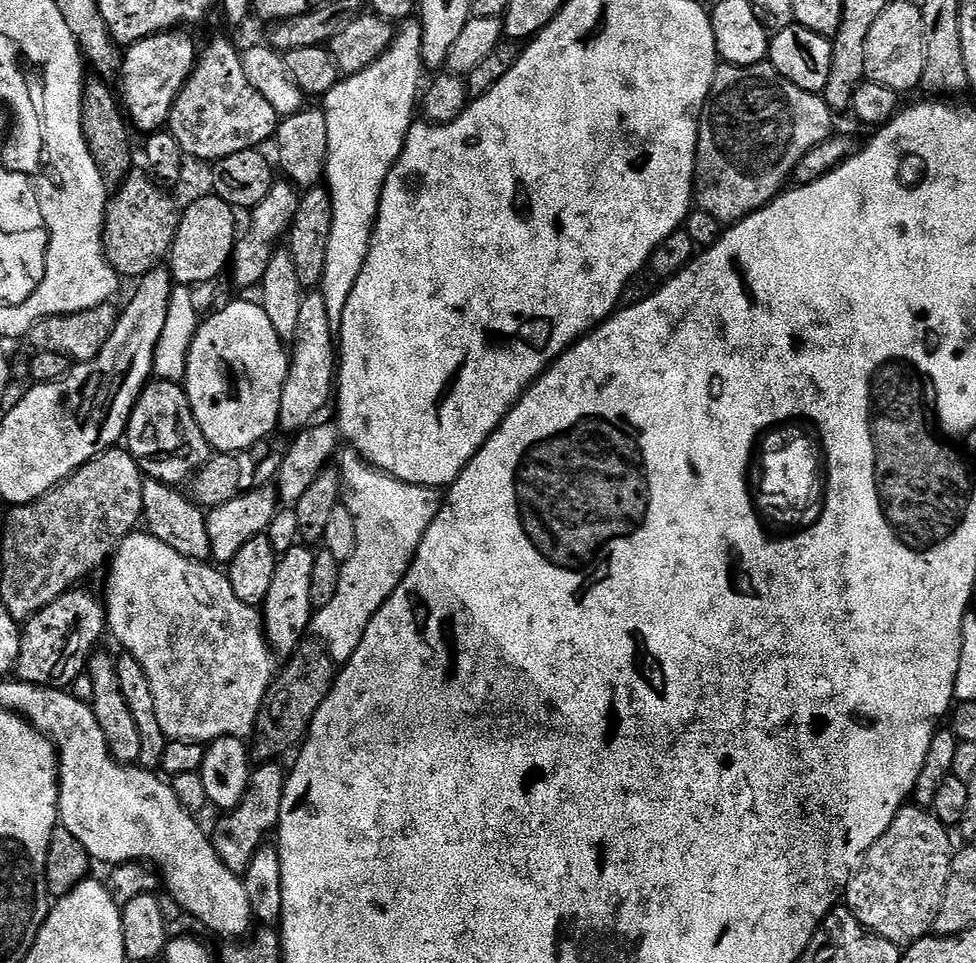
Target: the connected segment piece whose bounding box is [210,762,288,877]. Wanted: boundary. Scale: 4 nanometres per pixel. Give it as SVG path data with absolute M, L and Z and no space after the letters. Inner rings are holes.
M264 762L253 767L248 789L240 805L237 808L225 811L221 815L224 817L217 822L216 829L211 829L210 839L218 858L222 858L226 870L230 870L235 876L243 877L244 871L250 866L250 862L254 862L254 854L258 854L260 847L266 843L267 836L264 835L267 832L275 833L277 831L282 814L282 794L286 790L286 782L288 781L288 772L282 765L283 763L280 762Z

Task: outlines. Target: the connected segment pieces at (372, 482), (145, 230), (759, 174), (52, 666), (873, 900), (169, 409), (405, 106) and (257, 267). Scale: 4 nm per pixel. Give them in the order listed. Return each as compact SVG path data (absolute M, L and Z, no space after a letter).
M350 447L339 453L339 460L342 502L354 517L358 546L354 546L351 558L341 563L334 599L328 605L315 609L311 631L334 663L343 666L354 650L358 650L374 614L378 614L390 594L398 590L426 530L430 530L430 522L434 522L440 513L442 492L438 488L402 482L363 460Z
M129 172L120 187L111 193L108 209L104 211L104 257L121 278L139 278L161 267L172 250L180 225L181 205L176 205L164 193L167 191L144 172Z
M721 63L704 111L700 114L700 133L696 147L696 183L694 204L699 211L714 214L721 225L731 226L750 214L761 212L771 200L785 191L792 180L792 172L822 142L833 135L834 113L823 95L807 92L790 82L771 63L755 64L739 68L733 64Z
M80 586L73 588L62 594L62 598L50 602L50 606L38 610L38 614L29 620L23 621L15 679L27 684L68 690L79 676L85 675L89 660L101 647L100 639L106 636L108 609L97 593L95 596L82 589Z
M919 806L901 807L886 834L874 842L846 889L846 907L874 934L907 946L932 932L954 855L949 829Z
M168 378L149 383L140 393L128 419L126 447L147 479L173 486L183 485L183 480L191 481L214 455L202 426L198 426L185 385Z
M404 22L399 25L398 39L393 43L392 47L382 57L378 58L378 62L374 62L370 66L366 66L366 70L362 70L353 76L344 76L340 83L334 86L334 90L330 90L322 98L322 111L326 116L326 130L330 134L330 146L328 147L328 171L326 173L326 187L332 195L332 205L334 206L334 226L330 230L330 246L326 252L326 270L324 271L324 279L322 281L322 291L326 298L326 310L330 314L330 322L333 326L338 326L342 322L342 314L346 310L346 302L350 298L350 294L354 290L354 284L358 282L358 276L362 274L364 263L368 257L368 251L372 245L372 230L376 226L376 215L380 209L380 195L384 193L384 184L388 181L388 175L392 173L393 166L396 165L396 160L402 154L404 143L408 137L409 130L412 129L414 117L418 112L418 101L422 96L422 83L420 84L420 75L426 72L424 59L422 58L422 34L419 23Z
M273 182L270 186L270 194L258 202L256 208L251 209L252 221L248 224L248 233L241 235L236 241L236 249L232 252L232 263L230 265L230 276L236 279L240 288L252 288L263 285L266 278L266 270L274 254L281 247L280 239L289 235L294 214L298 214L301 193L295 184L291 182Z

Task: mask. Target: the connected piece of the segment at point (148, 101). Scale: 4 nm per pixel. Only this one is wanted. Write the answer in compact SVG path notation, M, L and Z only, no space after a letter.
M169 30L159 32L157 36L142 38L127 45L123 53L124 65L120 80L123 81L122 108L137 133L151 134L159 132L172 119L172 107L180 97L184 83L196 69L198 44L188 30Z

